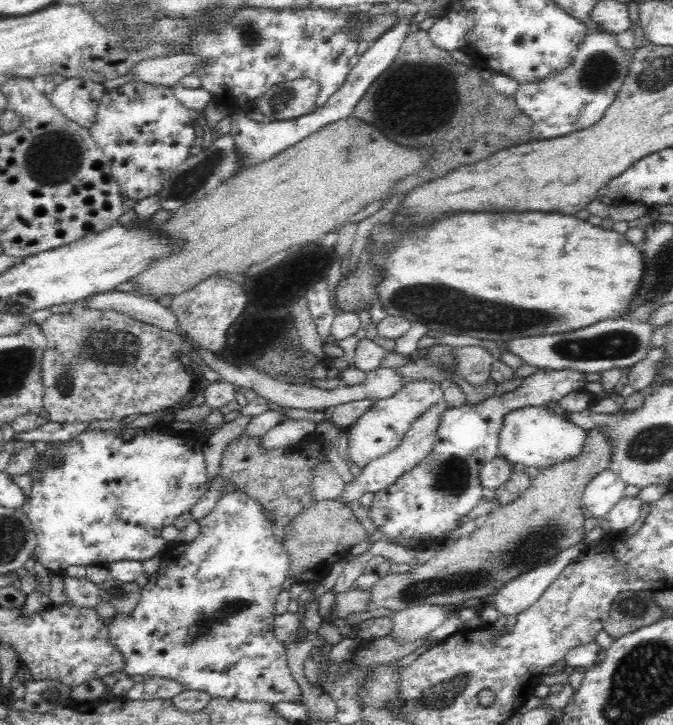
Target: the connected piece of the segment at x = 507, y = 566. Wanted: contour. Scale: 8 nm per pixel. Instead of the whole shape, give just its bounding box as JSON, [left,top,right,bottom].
[369,428,612,612]

